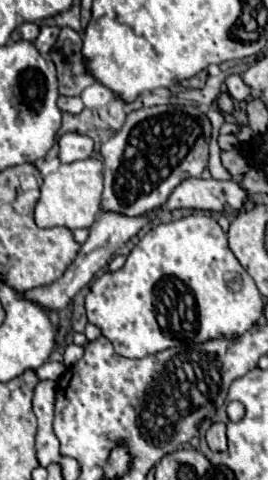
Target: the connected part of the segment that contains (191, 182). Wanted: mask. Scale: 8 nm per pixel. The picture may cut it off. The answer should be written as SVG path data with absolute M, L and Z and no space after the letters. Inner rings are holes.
M185 179L171 193L171 199L167 199L165 209L203 209L239 213L247 201L247 191L235 181Z

